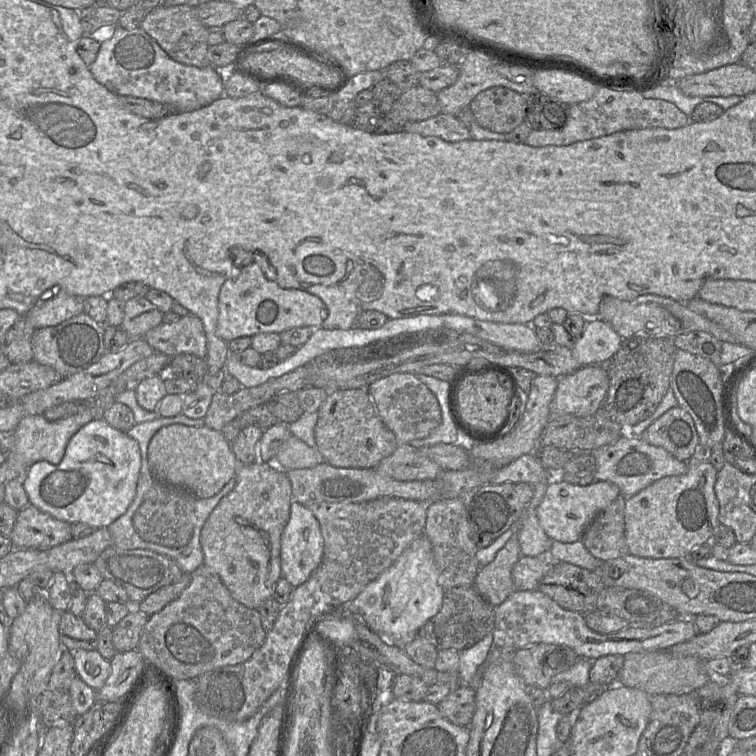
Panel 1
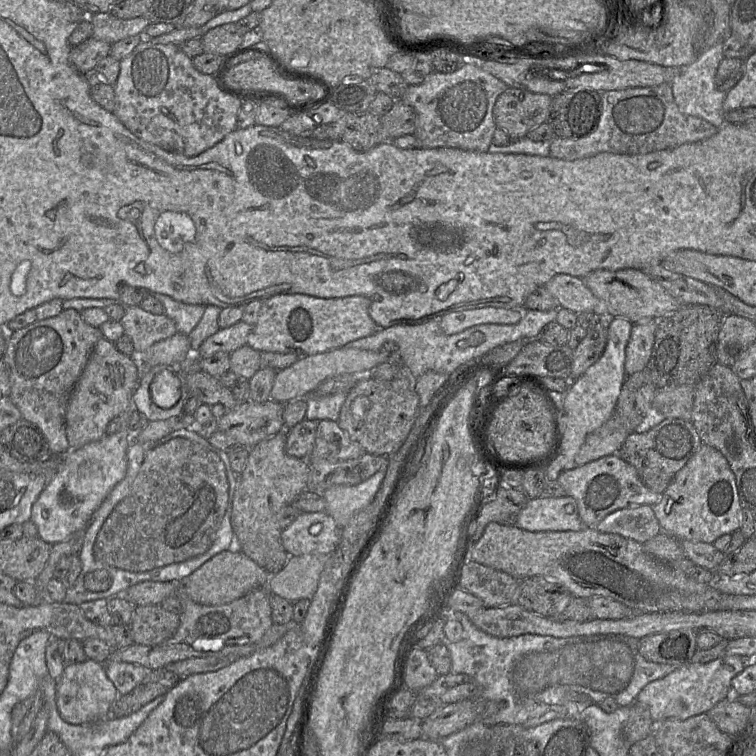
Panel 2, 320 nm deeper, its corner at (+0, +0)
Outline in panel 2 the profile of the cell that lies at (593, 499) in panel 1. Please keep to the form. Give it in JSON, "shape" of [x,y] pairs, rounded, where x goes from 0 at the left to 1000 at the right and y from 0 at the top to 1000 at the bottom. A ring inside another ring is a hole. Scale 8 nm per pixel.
{"shape":[[[753,655],[700,660],[681,696],[701,702],[767,702],[774,698],[761,660]]]}

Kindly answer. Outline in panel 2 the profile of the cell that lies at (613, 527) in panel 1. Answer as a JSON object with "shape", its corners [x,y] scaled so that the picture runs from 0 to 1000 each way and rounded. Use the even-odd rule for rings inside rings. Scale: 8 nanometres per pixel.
{"shape":[[[860,668],[817,673],[804,680],[787,700],[798,705],[819,706],[849,720],[876,702]]]}

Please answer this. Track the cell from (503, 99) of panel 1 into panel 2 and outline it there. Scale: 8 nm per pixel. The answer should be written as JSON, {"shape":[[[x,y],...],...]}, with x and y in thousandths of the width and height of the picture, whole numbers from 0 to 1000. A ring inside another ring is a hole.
{"shape":[[[672,115],[656,132],[652,155],[657,168],[668,172],[677,185],[685,185],[724,161],[729,136],[728,126]]]}

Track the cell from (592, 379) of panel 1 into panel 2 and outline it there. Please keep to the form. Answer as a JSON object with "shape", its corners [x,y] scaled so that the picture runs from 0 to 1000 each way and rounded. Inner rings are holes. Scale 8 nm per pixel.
{"shape":[[[870,423],[840,427],[827,467],[827,493],[829,497],[847,492],[856,484],[865,458]]]}

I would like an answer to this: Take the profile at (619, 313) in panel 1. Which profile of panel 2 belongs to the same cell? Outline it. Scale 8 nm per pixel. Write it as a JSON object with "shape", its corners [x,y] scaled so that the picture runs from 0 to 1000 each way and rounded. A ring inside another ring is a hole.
{"shape":[[[737,362],[720,378],[735,394],[739,407],[749,407],[759,414],[786,413],[806,422],[802,402],[783,388],[771,369]]]}

